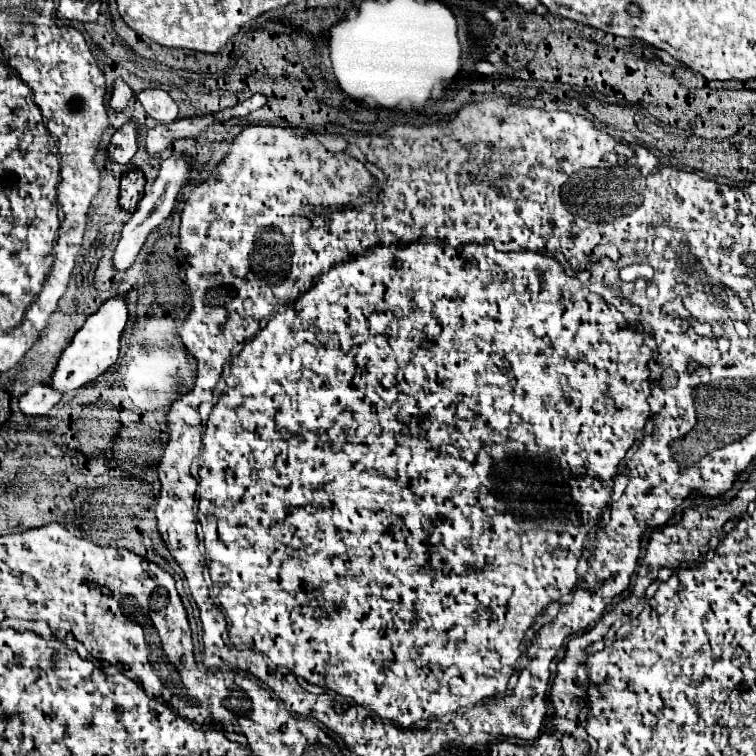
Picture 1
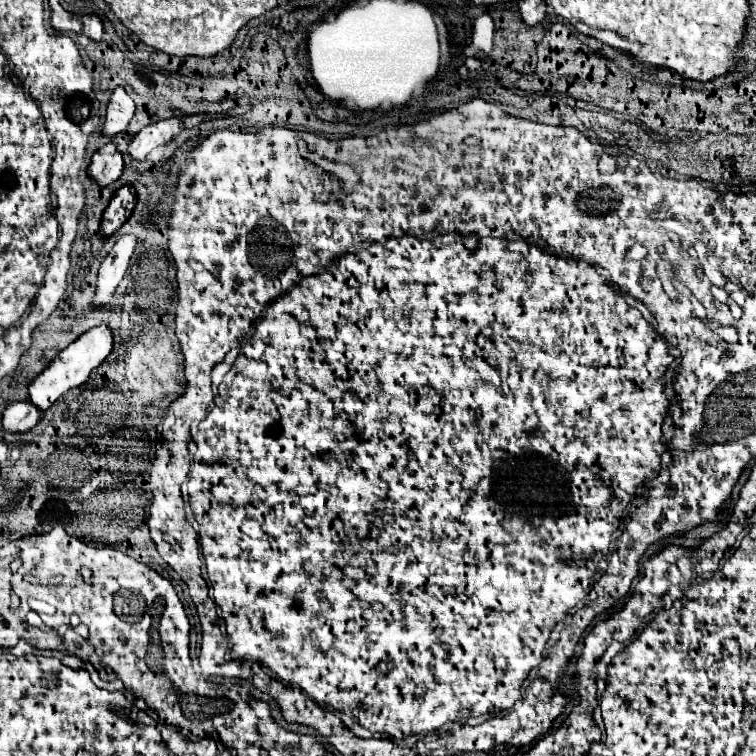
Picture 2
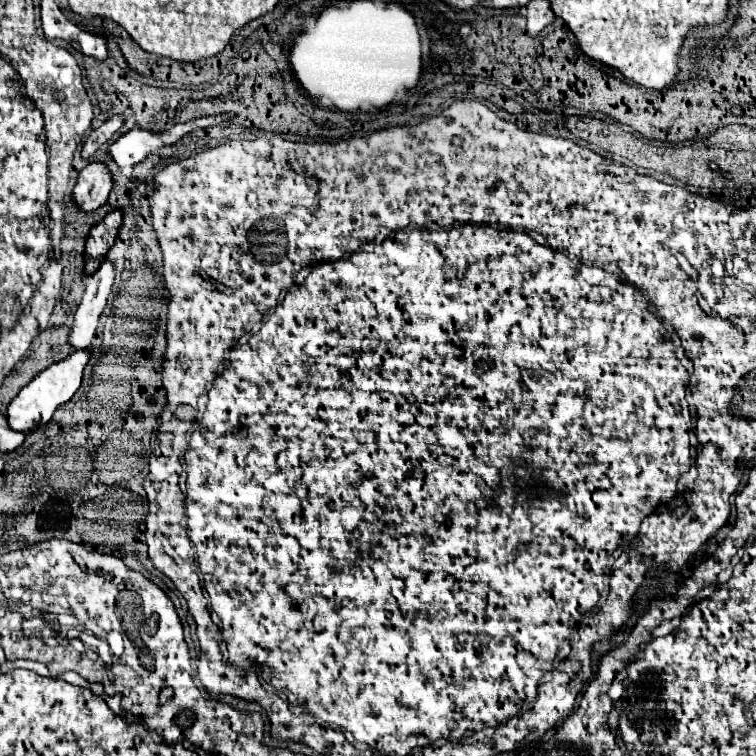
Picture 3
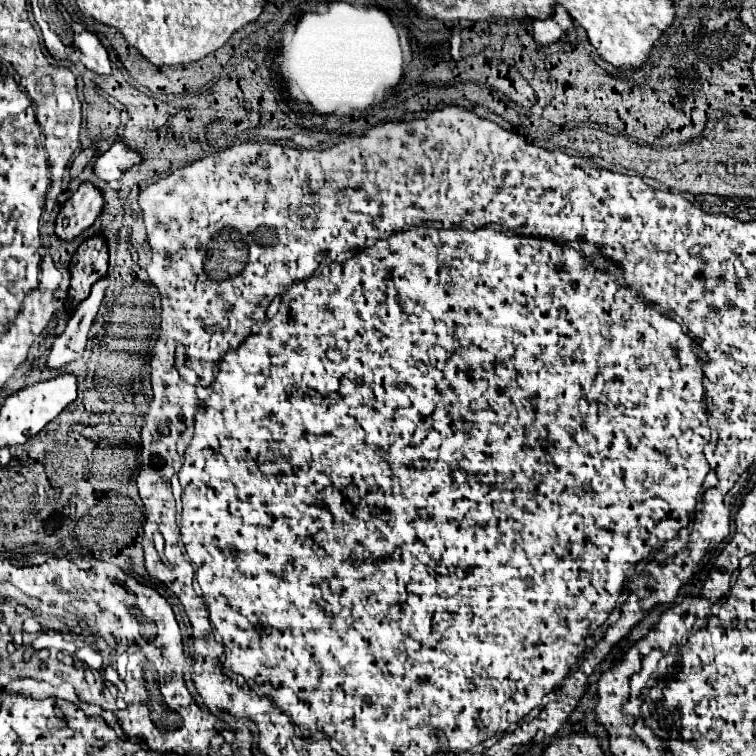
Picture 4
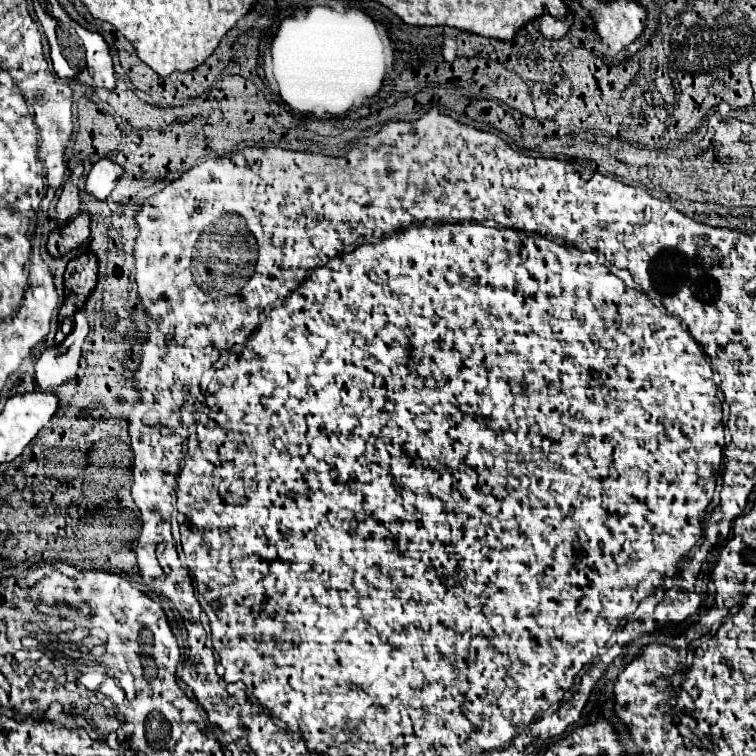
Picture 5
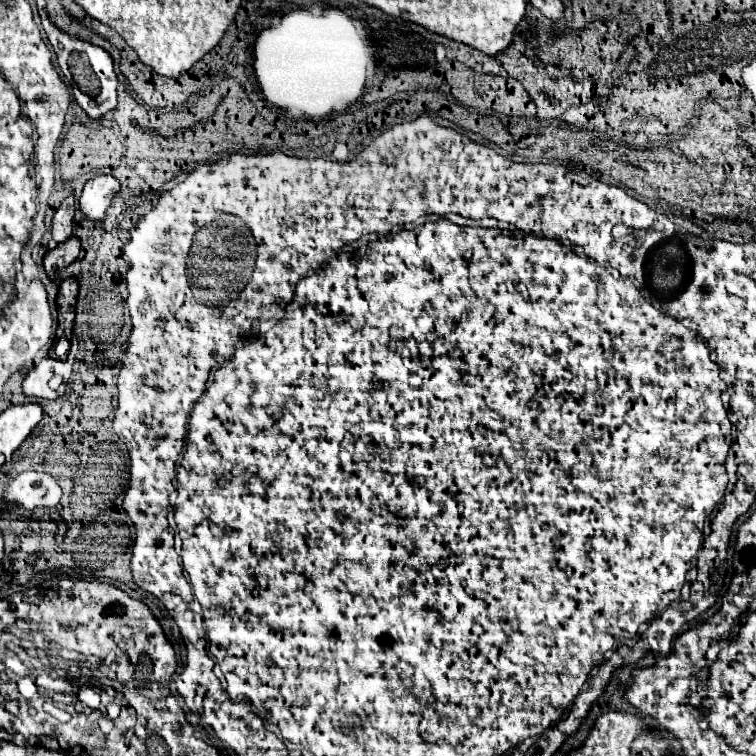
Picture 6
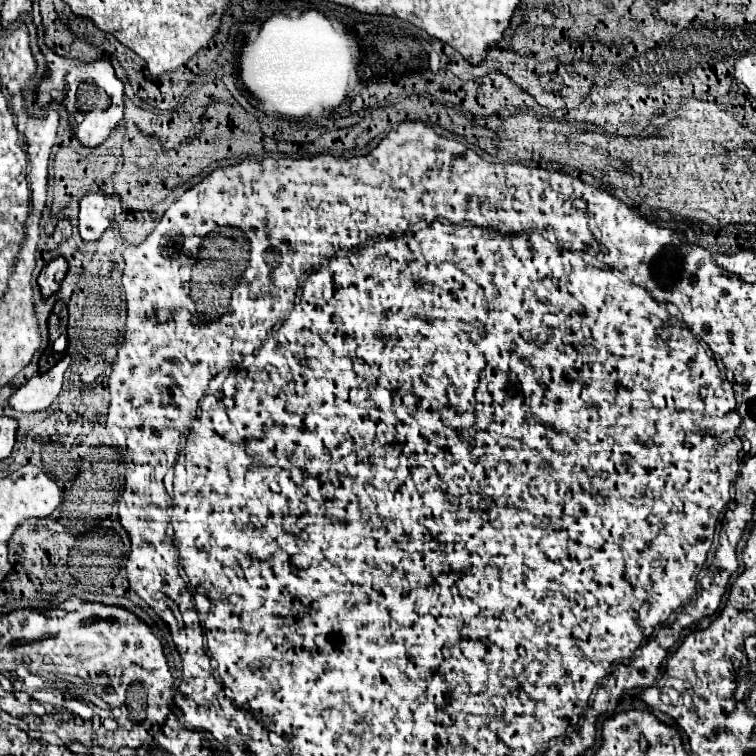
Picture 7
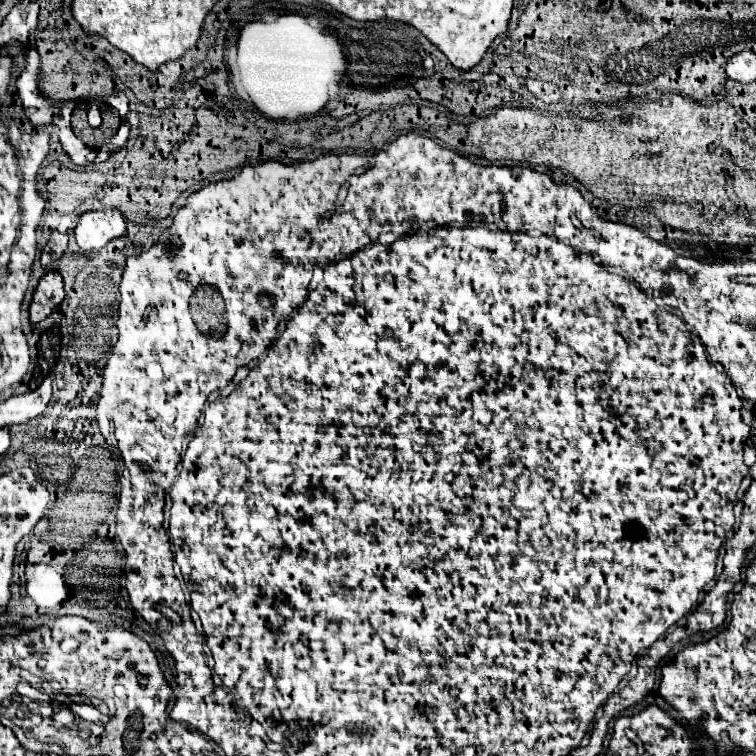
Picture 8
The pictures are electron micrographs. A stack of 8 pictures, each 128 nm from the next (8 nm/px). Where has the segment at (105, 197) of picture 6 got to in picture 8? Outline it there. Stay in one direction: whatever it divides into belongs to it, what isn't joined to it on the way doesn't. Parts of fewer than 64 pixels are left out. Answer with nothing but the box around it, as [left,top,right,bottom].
[74,208,126,250]

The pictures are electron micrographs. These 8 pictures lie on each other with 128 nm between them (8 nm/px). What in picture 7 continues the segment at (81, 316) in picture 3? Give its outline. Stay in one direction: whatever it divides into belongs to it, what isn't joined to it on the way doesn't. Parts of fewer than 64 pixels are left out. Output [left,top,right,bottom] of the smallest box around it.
[8,358,68,412]

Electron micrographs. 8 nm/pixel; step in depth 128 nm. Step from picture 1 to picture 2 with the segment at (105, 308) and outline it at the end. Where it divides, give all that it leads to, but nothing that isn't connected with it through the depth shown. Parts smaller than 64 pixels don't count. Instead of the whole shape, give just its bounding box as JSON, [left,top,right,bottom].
[28,326,112,412]

